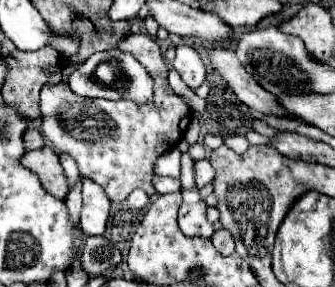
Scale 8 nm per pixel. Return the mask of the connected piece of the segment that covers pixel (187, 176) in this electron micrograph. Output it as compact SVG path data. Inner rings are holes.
M183 154L183 158L181 158L181 188L183 190L193 190L195 188L193 160L187 154Z

